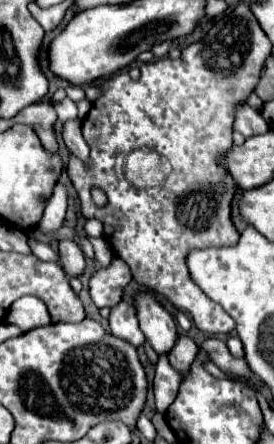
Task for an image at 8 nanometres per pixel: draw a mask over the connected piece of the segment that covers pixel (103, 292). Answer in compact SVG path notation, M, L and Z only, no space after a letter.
M114 257L108 267L96 269L90 279L90 297L94 305L98 309L118 305L130 281L132 281L132 275L128 265L120 257Z

